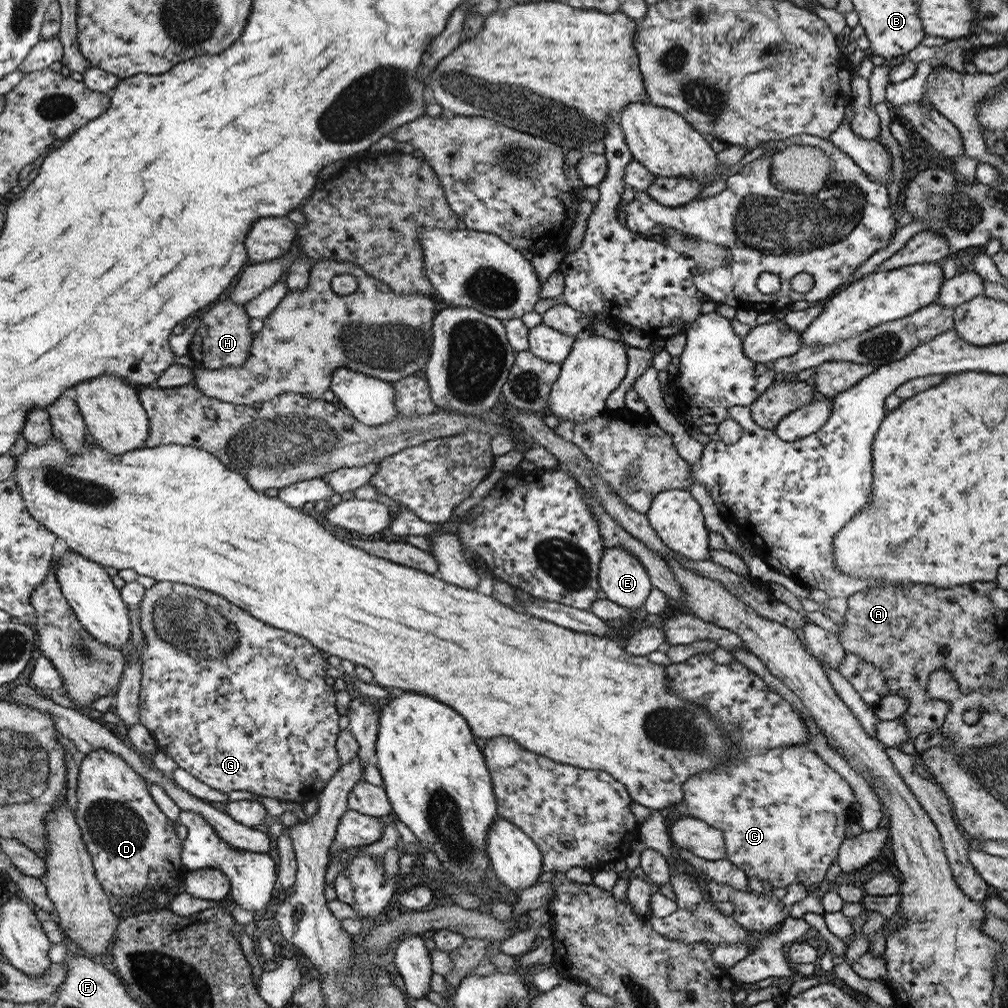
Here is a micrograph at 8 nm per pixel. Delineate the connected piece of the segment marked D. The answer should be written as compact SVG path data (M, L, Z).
M96 749L82 760L78 773L77 810L83 841L95 866L96 879L108 896L119 896L125 905L133 906L152 900L157 892L178 894L178 878L184 880L188 868L184 867L183 852L172 821L158 808L146 786L146 780L120 755L108 749Z

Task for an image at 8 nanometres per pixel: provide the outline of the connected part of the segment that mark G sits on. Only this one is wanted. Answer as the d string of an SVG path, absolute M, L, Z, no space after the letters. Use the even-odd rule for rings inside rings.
M156 581L146 589L144 597L138 604L140 609L140 628L145 634L146 646L141 650L141 690L139 691L139 723L149 728L152 737L156 739L158 748L180 768L190 772L200 782L210 788L230 793L231 791L251 792L254 796L262 795L282 801L305 803L309 805L328 782L336 775L340 766L339 750L334 748L338 736L338 712L334 702L334 688L324 682L326 678L326 658L322 652L314 648L314 644L306 638L291 631L268 625L248 613L238 605L228 601L222 595L200 587L185 585L179 582Z

